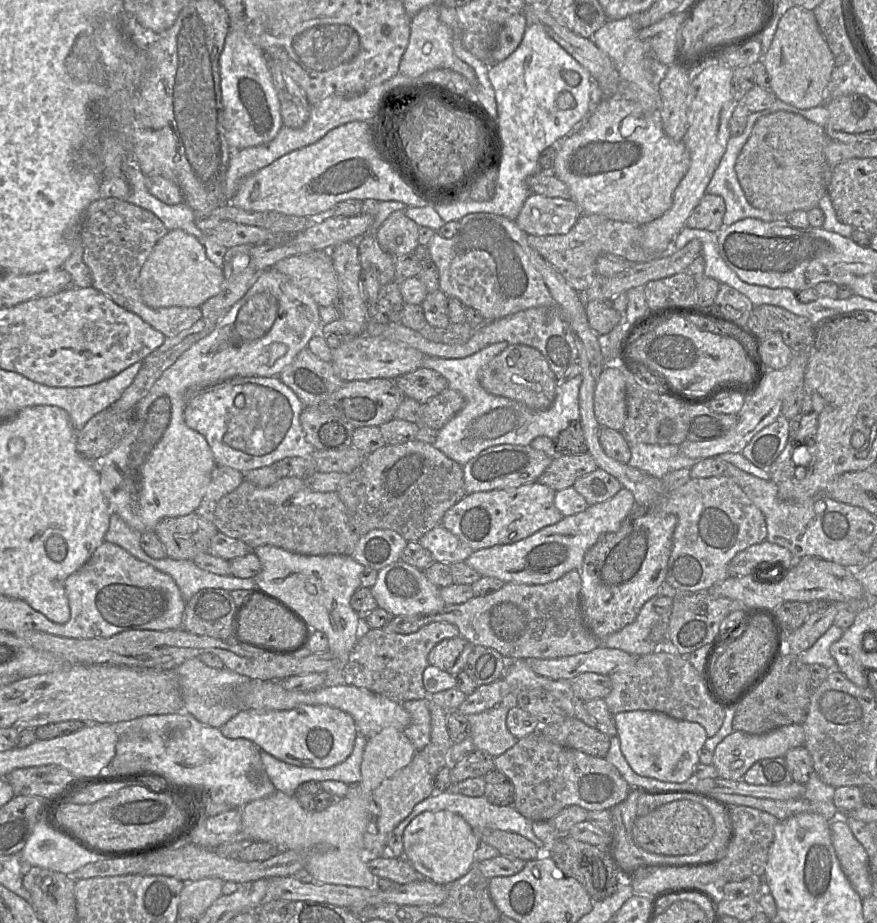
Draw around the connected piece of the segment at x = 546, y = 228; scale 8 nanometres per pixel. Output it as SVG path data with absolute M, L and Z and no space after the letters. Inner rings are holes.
M531 193L515 222L528 235L562 235L568 233L581 216L582 210L572 199Z

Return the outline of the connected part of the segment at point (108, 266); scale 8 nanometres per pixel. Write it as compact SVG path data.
M115 197L99 198L83 216L84 261L91 270L92 286L116 304L138 315L165 337L171 338L202 318L200 307L171 306L151 308L141 296L138 284L141 269L157 242L169 230L151 211Z

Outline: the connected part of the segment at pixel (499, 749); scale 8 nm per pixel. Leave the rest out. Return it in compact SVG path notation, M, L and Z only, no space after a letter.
M496 706L467 716L475 748L497 757L510 749L517 738L509 731L506 718L511 707Z

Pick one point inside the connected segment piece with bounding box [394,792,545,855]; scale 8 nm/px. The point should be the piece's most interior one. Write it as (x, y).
(477, 811)

